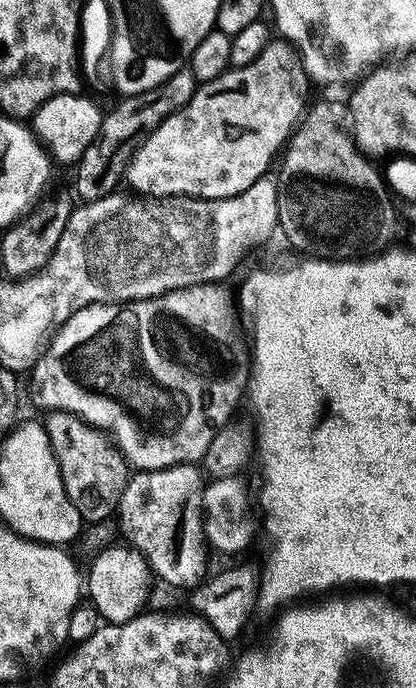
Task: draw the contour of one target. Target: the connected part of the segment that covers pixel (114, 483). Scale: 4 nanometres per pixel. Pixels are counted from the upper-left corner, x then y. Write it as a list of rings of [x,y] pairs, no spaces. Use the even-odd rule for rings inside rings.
[[[49,411],[43,421],[62,474],[62,482],[70,502],[78,510],[81,521],[99,525],[120,507],[120,499],[128,485],[129,467],[119,452],[116,441],[101,428],[88,424],[80,416],[66,411]]]

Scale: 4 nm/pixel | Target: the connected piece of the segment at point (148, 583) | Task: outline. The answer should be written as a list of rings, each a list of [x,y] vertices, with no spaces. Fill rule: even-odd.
[[[125,546],[125,548],[114,547],[103,547],[92,556],[92,569],[86,572],[86,592],[87,595],[88,592],[92,595],[92,598],[90,598],[91,605],[99,612],[101,621],[109,624],[124,624],[145,611],[147,604],[144,603],[147,602],[148,595],[152,592],[154,573],[148,567],[148,559],[138,549],[131,546]]]

